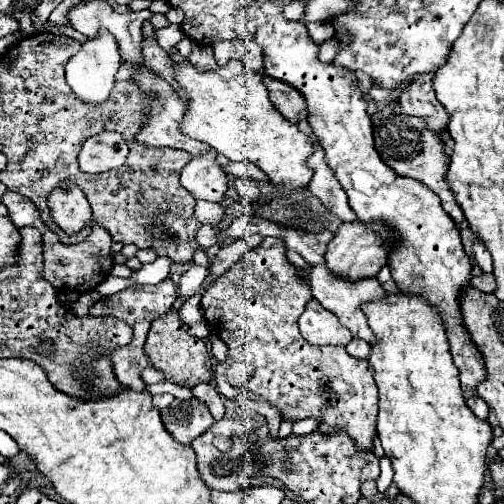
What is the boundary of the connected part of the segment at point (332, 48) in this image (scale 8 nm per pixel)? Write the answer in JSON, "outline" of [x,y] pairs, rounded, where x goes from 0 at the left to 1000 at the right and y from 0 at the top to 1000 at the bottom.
{"outline":[[[665,73],[645,81],[637,93],[633,93],[633,121],[641,125],[657,125],[665,117],[665,105],[669,105],[673,89],[665,89]]]}

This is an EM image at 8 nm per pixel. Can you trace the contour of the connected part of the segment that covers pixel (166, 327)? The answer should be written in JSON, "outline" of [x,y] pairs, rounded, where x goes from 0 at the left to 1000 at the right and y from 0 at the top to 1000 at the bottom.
{"outline":[[[339,613],[323,625],[315,625],[296,653],[292,677],[292,704],[304,720],[308,732],[323,736],[331,756],[367,764],[367,768],[387,768],[395,760],[415,760],[419,756],[419,732],[423,732],[423,712],[407,688],[407,681],[383,665],[375,665],[375,645],[367,645],[355,629],[351,613]]]}

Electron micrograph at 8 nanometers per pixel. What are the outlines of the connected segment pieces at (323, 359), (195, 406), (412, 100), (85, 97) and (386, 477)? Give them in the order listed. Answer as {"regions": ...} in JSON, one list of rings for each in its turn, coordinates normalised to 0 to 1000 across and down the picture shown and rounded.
{"regions":[[[[530,470],[514,490],[494,494],[458,534],[450,534],[427,558],[427,565],[419,565],[399,585],[403,629],[419,661],[438,669],[454,688],[450,716],[435,724],[427,736],[431,776],[442,780],[450,792],[466,792],[474,780],[474,768],[454,764],[446,736],[454,724],[474,716],[498,720],[506,728],[506,744],[494,752],[490,772],[498,772],[502,780],[514,780],[542,808],[550,808],[562,831],[593,835],[593,831],[609,831],[641,819],[633,851],[665,851],[665,847],[688,851],[688,859],[696,859],[696,867],[716,891],[736,895],[740,863],[744,863],[744,831],[748,831],[748,772],[744,772],[736,720],[696,708],[677,685],[629,688],[629,685],[613,685],[597,669],[589,653],[589,633],[617,593],[621,585],[613,569],[613,550],[593,542],[593,534],[577,526],[577,518],[569,514],[569,486],[550,470],[546,474]]],[[[387,788],[371,796],[347,792],[335,808],[319,812],[319,827],[331,855],[367,883],[375,883],[387,867],[403,863],[427,839],[415,808]]],[[[855,145],[823,153],[823,161],[800,177],[792,192],[792,216],[804,228],[839,232],[847,248],[855,248],[855,256],[875,264],[879,256],[887,256],[887,228],[883,216],[867,204],[855,157]]],[[[196,65],[192,77],[177,77],[173,85],[165,85],[157,105],[137,117],[137,125],[129,133],[133,165],[165,204],[200,208],[212,200],[212,192],[224,177],[228,145],[236,141],[236,129],[240,129],[240,117],[236,117],[228,73],[220,73],[220,65]]],[[[762,905],[752,915],[754,944],[746,954],[748,972],[752,978],[762,980],[772,964],[778,960],[782,935],[776,915],[770,907]]]]}

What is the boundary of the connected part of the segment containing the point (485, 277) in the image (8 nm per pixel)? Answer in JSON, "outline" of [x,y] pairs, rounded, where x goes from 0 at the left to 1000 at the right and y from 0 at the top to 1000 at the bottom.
{"outline":[[[954,542],[946,550],[935,550],[935,565],[958,577],[978,577],[982,573],[982,546],[978,542]]]}

